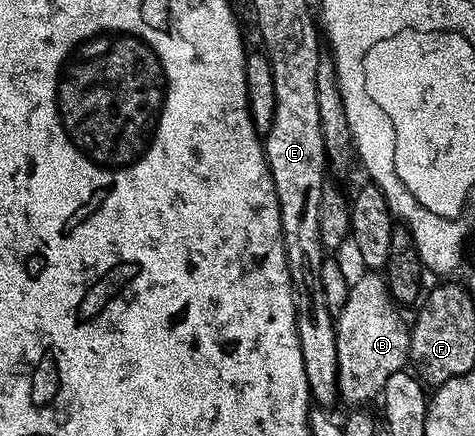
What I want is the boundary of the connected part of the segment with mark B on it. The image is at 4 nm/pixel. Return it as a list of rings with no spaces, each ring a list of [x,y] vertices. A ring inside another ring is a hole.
[[[363,271],[359,278],[350,282],[351,290],[347,302],[341,312],[337,314],[337,383],[339,384],[340,402],[344,401],[347,407],[363,407],[382,394],[385,383],[389,378],[404,372],[409,361],[411,351],[411,334],[408,322],[403,322],[400,306],[391,297],[387,290],[386,276],[375,271]]]

